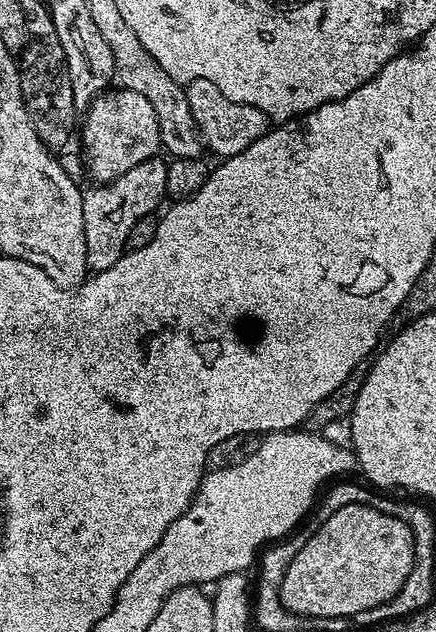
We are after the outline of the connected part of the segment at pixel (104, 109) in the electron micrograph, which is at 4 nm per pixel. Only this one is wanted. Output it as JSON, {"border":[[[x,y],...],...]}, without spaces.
{"border":[[[115,86],[99,93],[88,106],[85,119],[87,121],[81,124],[83,164],[92,181],[108,184],[125,174],[125,170],[133,170],[133,166],[152,159],[160,151],[157,114],[153,114],[153,105],[142,94],[137,94],[137,90]]]}

